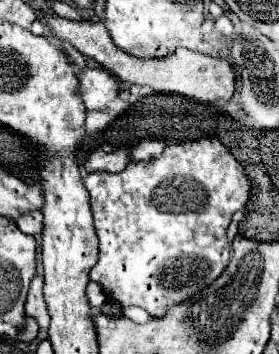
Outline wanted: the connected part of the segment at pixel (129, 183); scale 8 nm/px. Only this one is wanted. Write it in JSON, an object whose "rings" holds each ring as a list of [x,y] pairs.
{"rings":[[[215,137],[171,143],[157,159],[131,163],[121,173],[89,173],[83,185],[91,197],[91,213],[99,239],[99,261],[91,269],[89,279],[99,283],[123,307],[137,305],[153,317],[163,317],[167,309],[219,279],[231,259],[227,227],[233,213],[243,209],[249,199],[249,181],[241,163]]]}

